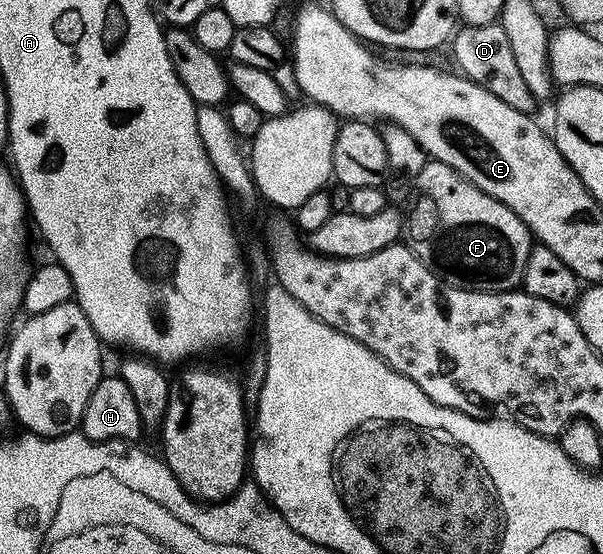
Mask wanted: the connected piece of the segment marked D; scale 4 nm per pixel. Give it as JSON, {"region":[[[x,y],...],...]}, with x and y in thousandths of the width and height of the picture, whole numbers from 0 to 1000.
{"region":[[[826,42],[796,43],[794,47],[768,45],[751,63],[753,112],[768,141],[779,141],[796,159],[816,166],[823,181],[836,181],[842,195],[856,195],[856,202],[876,208],[887,204],[889,181],[882,173],[882,159],[869,144],[869,135],[856,117],[856,101],[849,101],[849,78],[842,74],[842,58]]]}

